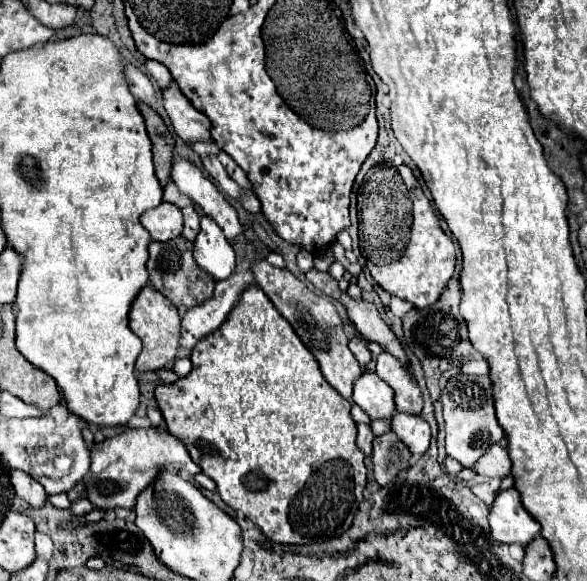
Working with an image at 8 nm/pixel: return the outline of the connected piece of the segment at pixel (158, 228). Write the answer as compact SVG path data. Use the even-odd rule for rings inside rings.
M162 203L142 213L140 223L148 229L154 241L170 241L182 233L182 211L172 203Z

